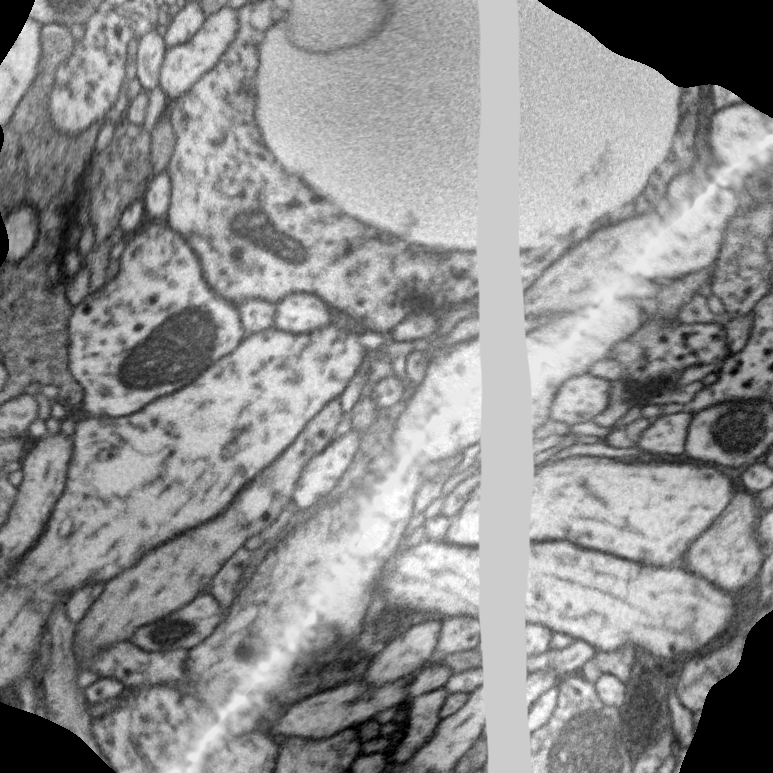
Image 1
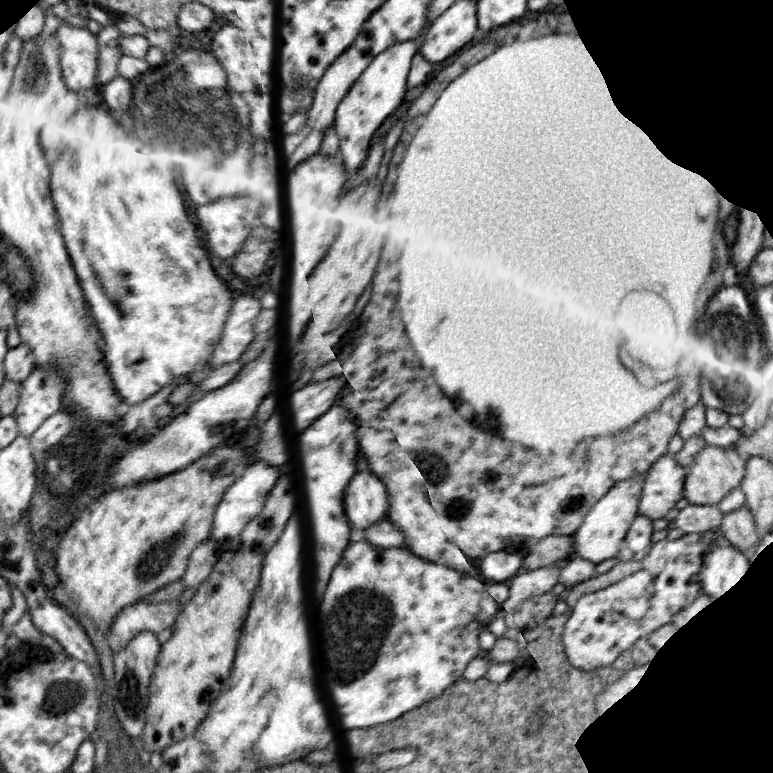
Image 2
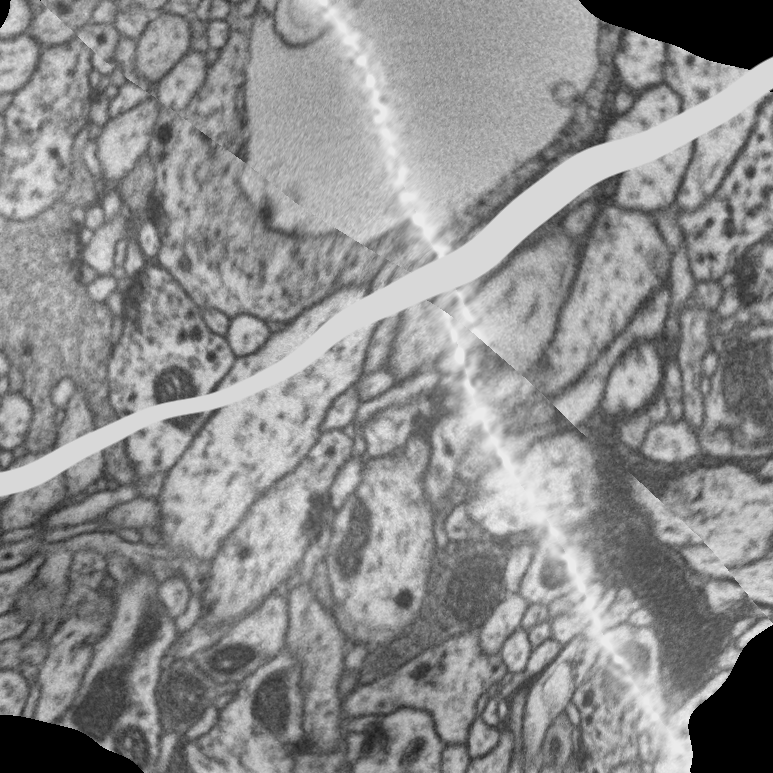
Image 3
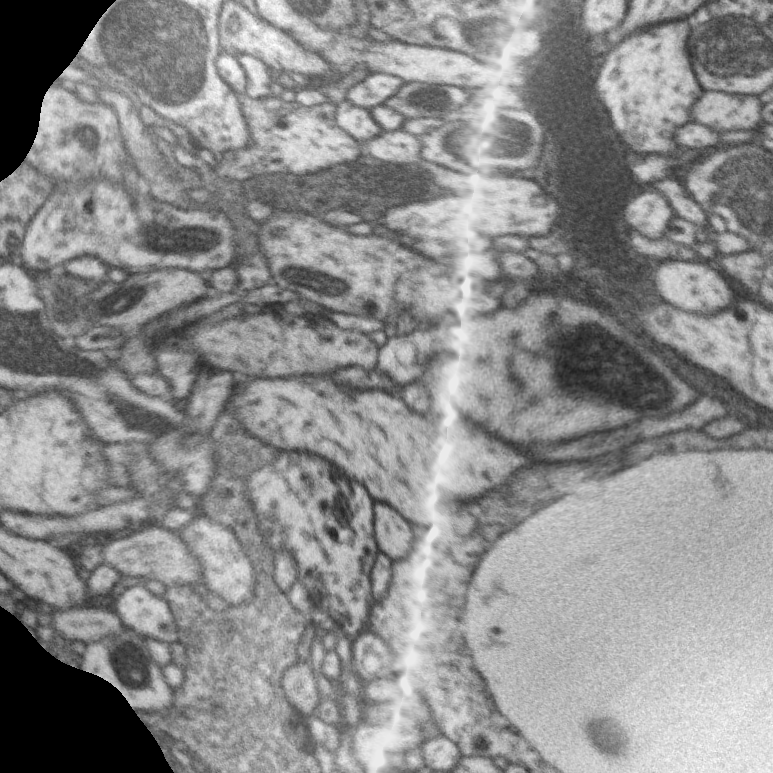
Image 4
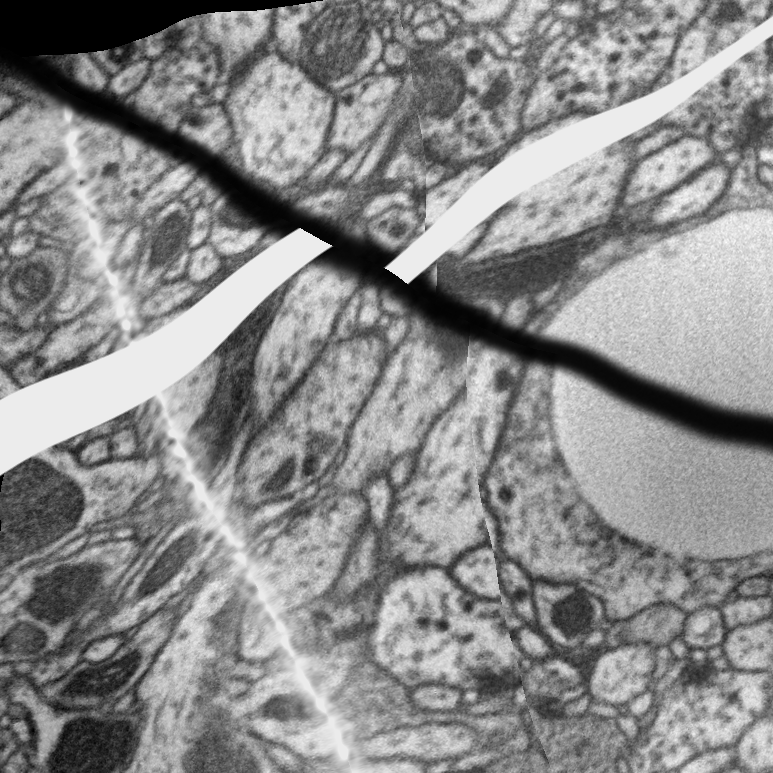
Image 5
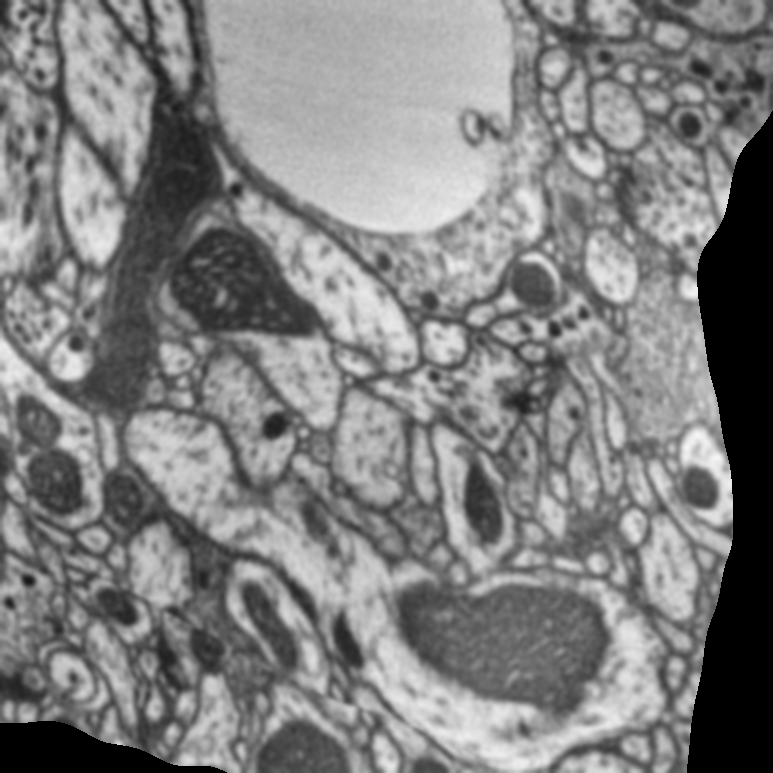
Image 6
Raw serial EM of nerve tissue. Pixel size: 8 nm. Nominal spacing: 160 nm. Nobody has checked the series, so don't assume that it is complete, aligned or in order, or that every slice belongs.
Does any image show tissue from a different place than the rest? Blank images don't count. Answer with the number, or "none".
none

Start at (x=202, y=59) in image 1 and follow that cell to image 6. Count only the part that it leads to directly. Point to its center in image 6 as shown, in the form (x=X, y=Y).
(x=612, y=271)

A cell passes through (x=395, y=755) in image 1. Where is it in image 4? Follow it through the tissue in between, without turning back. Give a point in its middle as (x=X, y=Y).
(x=356, y=123)

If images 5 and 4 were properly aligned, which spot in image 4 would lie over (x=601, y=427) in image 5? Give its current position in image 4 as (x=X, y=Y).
(x=526, y=580)

